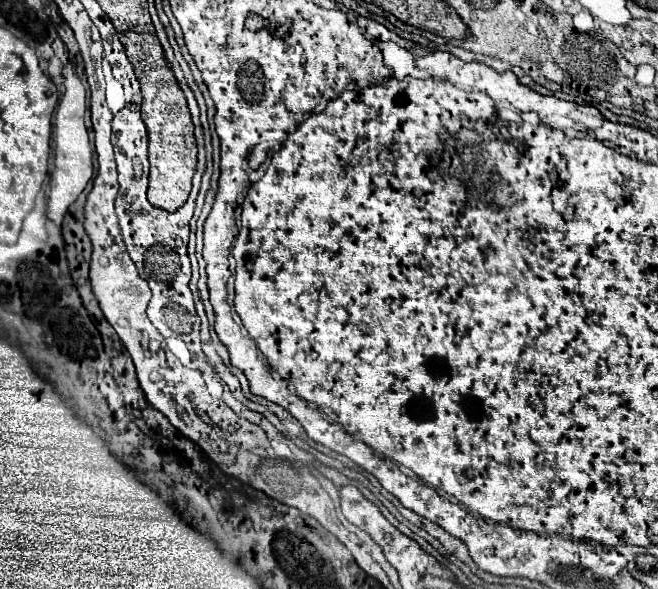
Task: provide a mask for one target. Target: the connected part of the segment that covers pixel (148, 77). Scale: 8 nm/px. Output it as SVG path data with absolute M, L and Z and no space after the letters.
M157 56L153 64L133 64L133 68L145 68L145 72L135 72L135 76L141 84L141 116L149 134L149 202L167 212L175 212L185 204L191 192L191 178L197 164L197 144L187 100L167 66L167 60L161 60L161 56Z

